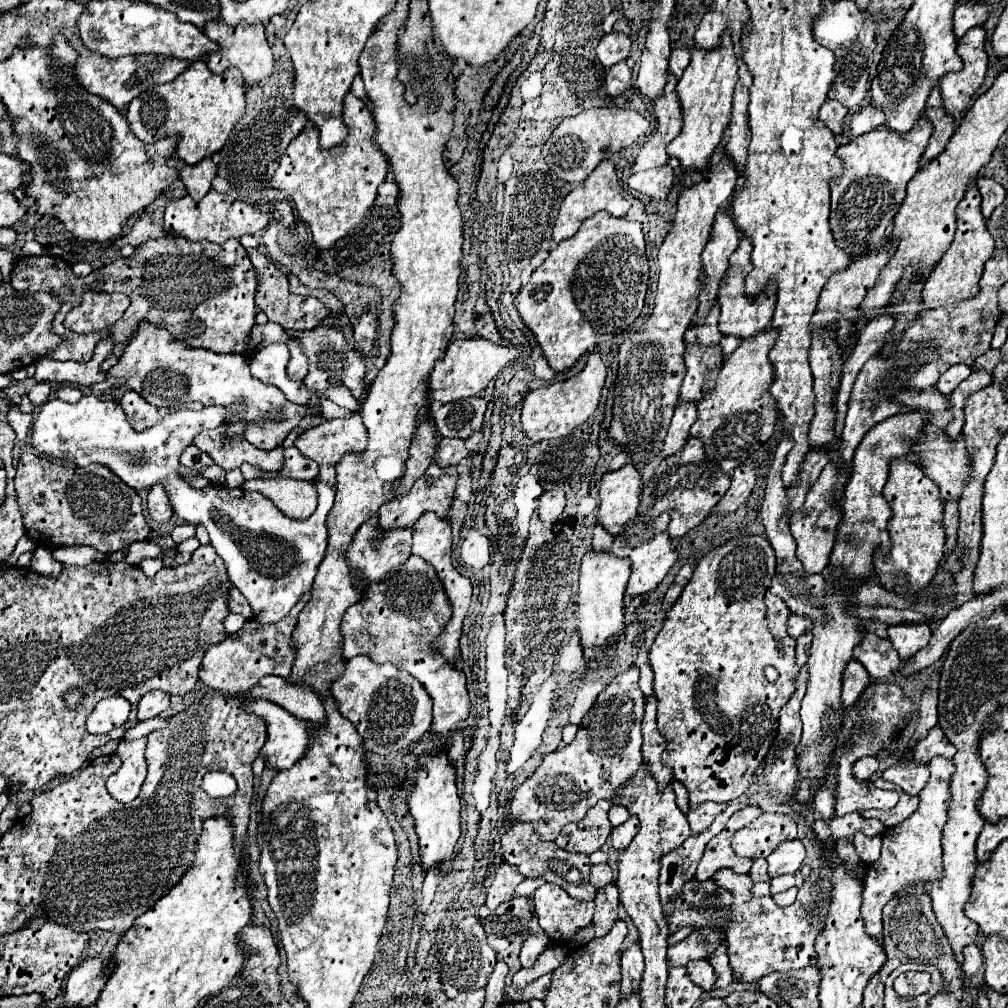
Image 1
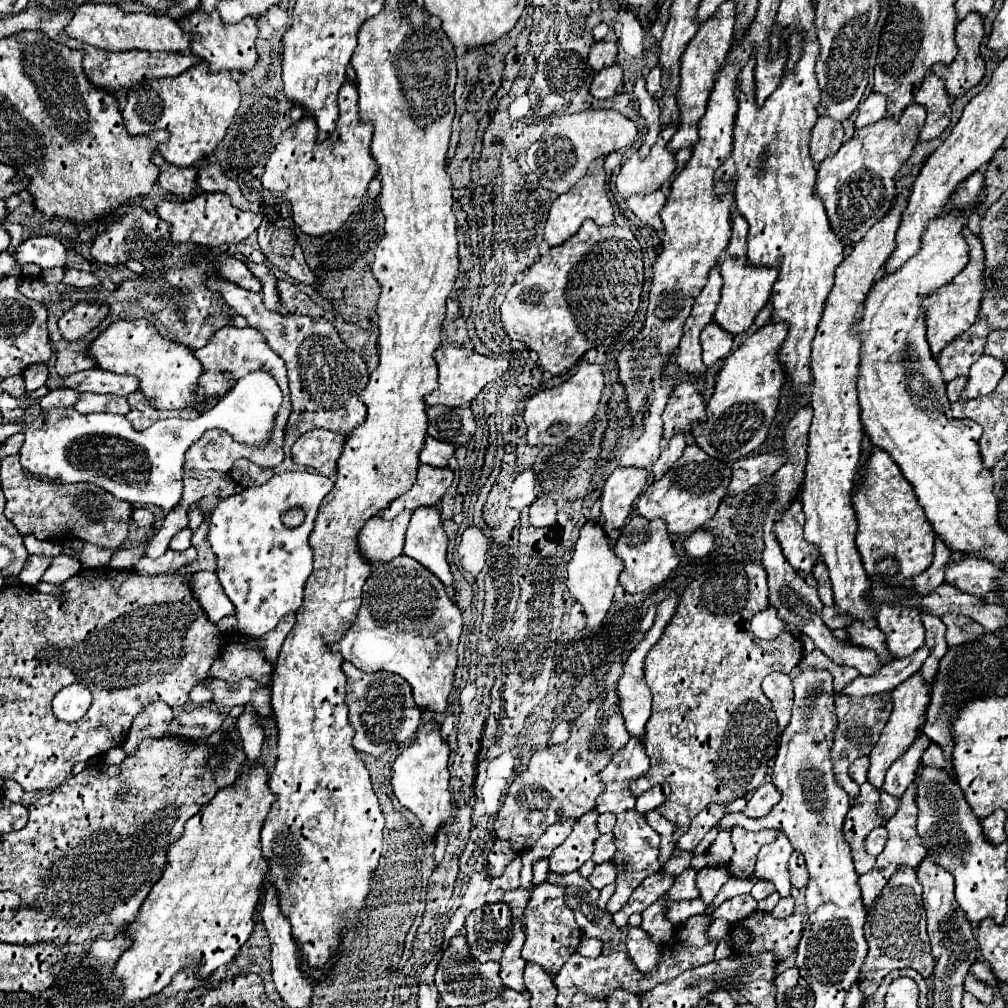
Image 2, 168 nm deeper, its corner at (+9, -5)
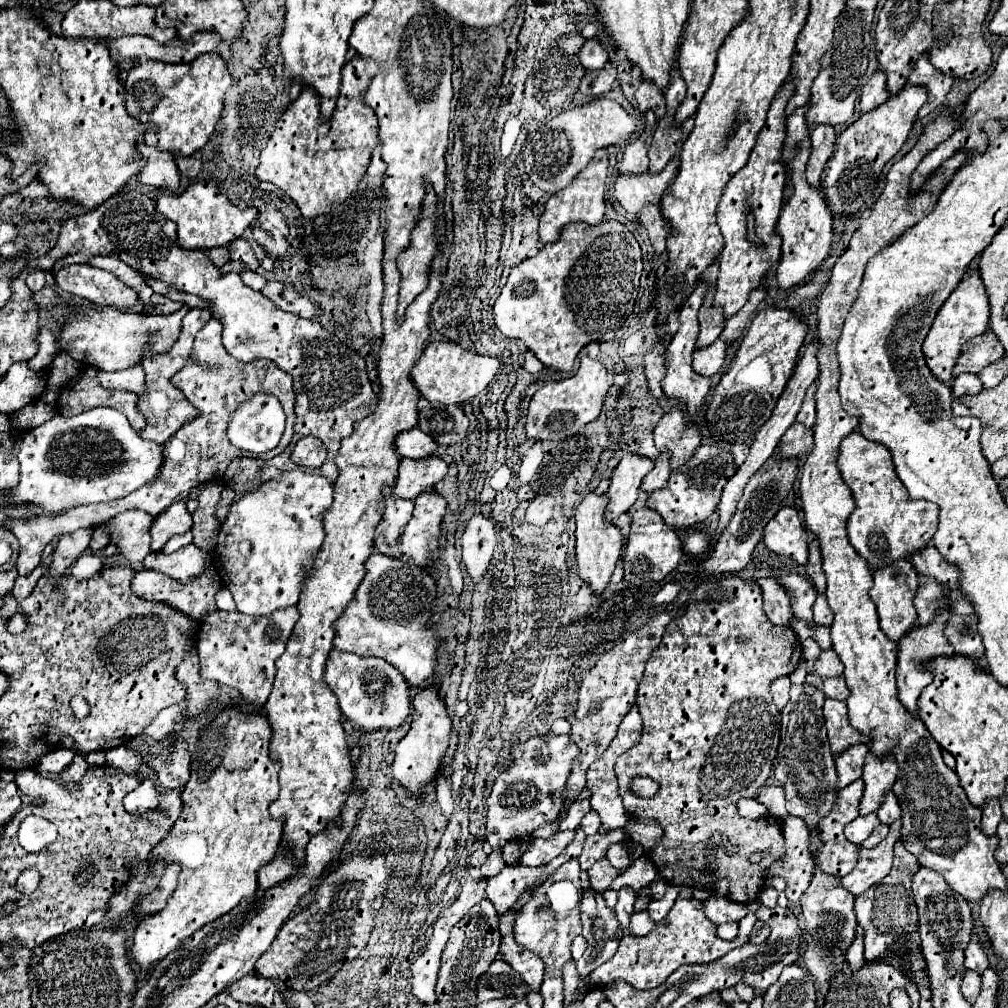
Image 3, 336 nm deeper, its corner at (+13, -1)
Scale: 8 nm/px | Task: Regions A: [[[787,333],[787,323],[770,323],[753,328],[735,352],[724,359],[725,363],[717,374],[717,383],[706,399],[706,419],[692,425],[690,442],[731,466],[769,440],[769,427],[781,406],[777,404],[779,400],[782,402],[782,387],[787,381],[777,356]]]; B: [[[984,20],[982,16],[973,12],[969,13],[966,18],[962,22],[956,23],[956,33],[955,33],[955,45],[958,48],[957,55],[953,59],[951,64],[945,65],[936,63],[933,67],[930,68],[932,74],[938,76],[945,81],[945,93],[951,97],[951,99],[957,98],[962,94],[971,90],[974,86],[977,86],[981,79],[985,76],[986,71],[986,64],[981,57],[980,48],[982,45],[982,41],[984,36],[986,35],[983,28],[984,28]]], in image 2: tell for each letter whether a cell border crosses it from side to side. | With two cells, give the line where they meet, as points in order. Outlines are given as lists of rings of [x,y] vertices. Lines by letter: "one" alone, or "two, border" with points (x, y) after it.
A: one
B: one

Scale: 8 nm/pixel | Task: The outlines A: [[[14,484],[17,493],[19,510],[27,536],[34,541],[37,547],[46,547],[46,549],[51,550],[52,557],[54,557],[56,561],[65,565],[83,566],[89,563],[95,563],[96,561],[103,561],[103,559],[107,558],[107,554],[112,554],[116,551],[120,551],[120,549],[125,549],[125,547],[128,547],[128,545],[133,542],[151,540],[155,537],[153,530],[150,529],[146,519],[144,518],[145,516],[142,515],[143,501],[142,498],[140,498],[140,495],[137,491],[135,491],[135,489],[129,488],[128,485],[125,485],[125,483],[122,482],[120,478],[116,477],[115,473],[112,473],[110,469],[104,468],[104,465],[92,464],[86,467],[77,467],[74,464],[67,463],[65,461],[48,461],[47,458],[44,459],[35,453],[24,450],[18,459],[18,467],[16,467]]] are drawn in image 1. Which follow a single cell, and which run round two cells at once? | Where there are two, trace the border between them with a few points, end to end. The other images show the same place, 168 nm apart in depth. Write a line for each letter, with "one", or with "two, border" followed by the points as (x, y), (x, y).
A: two, border (50, 549), (53, 546), (61, 545), (89, 545), (106, 554)

